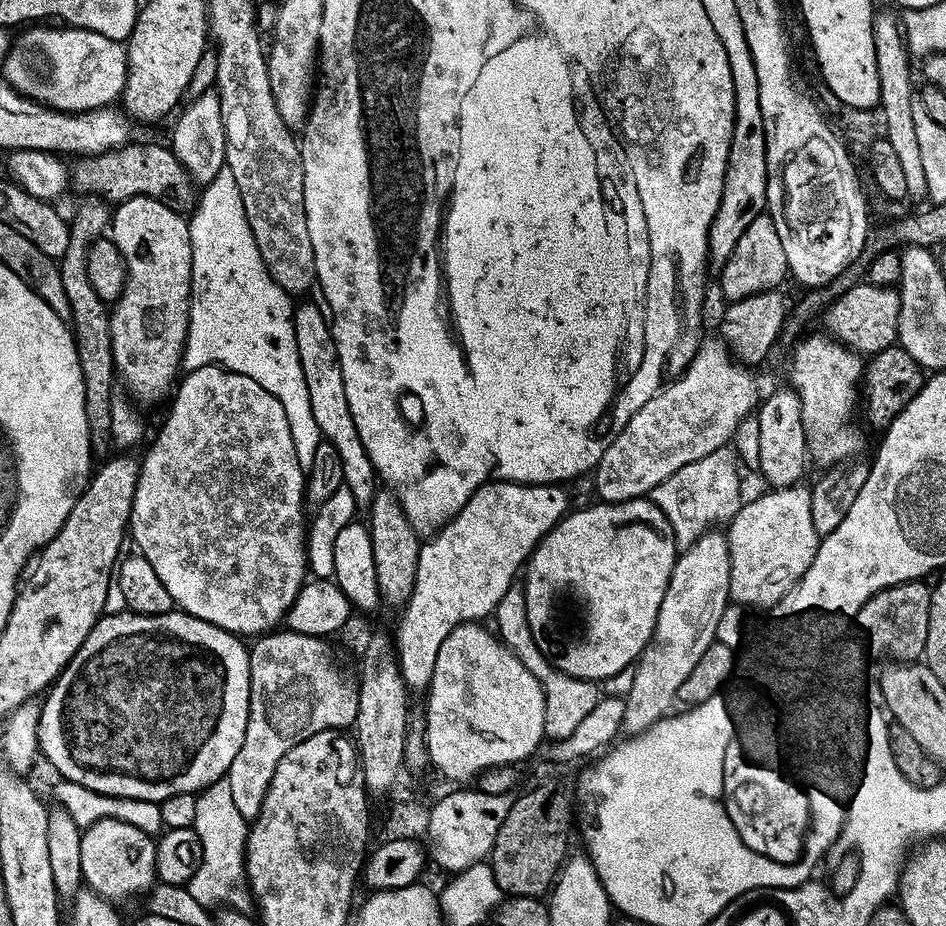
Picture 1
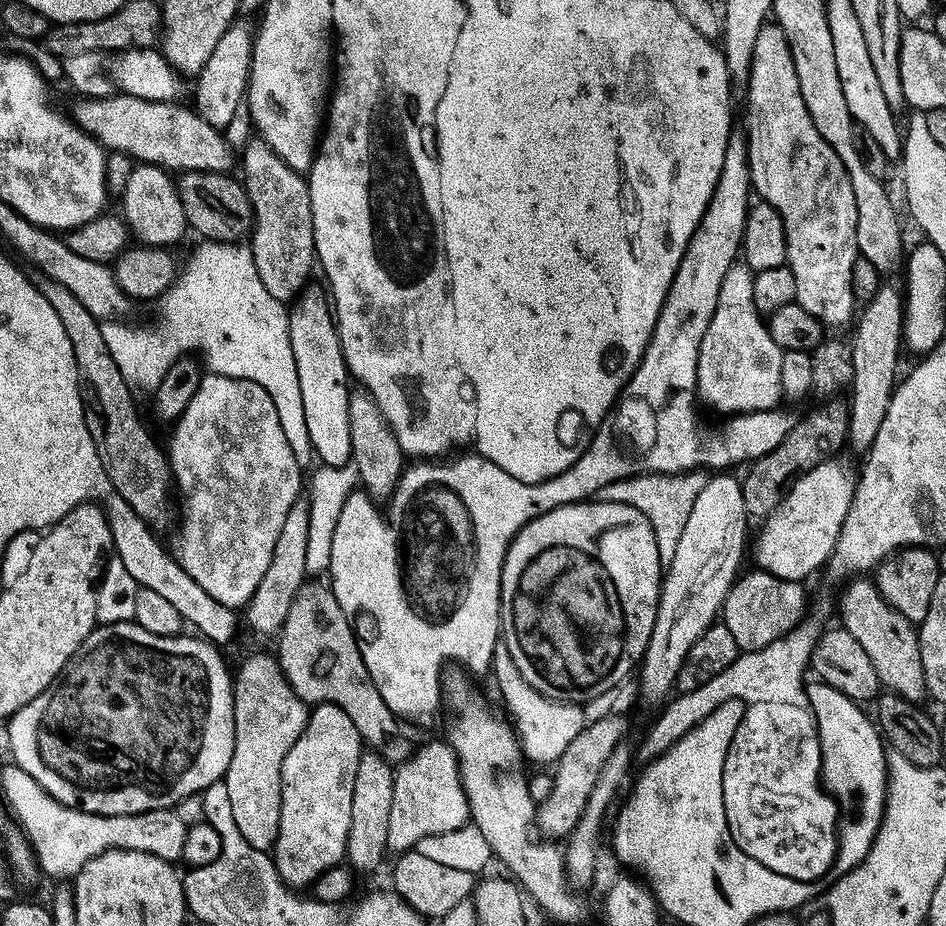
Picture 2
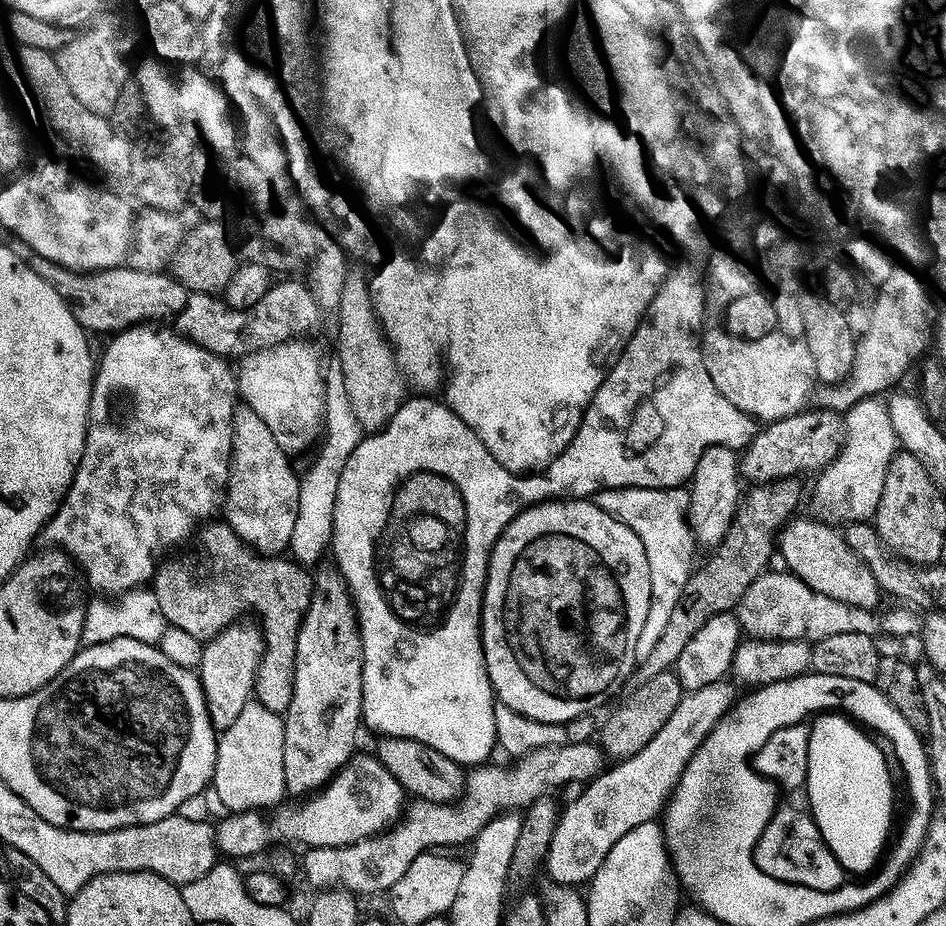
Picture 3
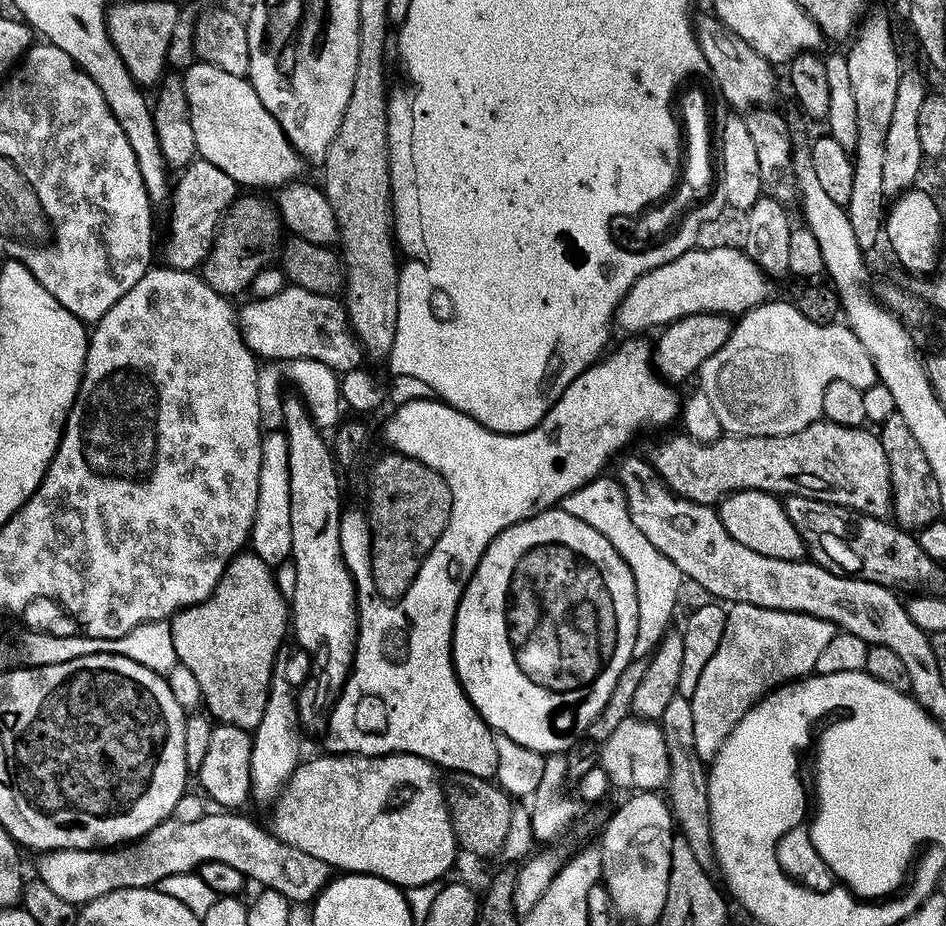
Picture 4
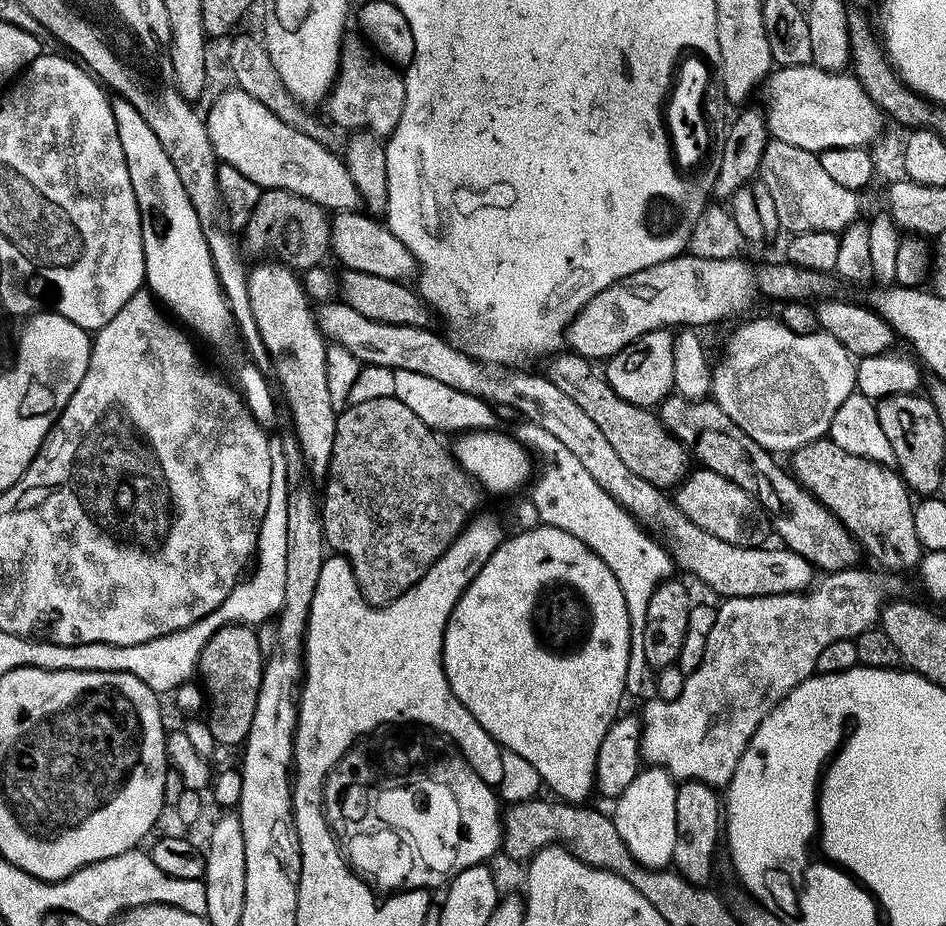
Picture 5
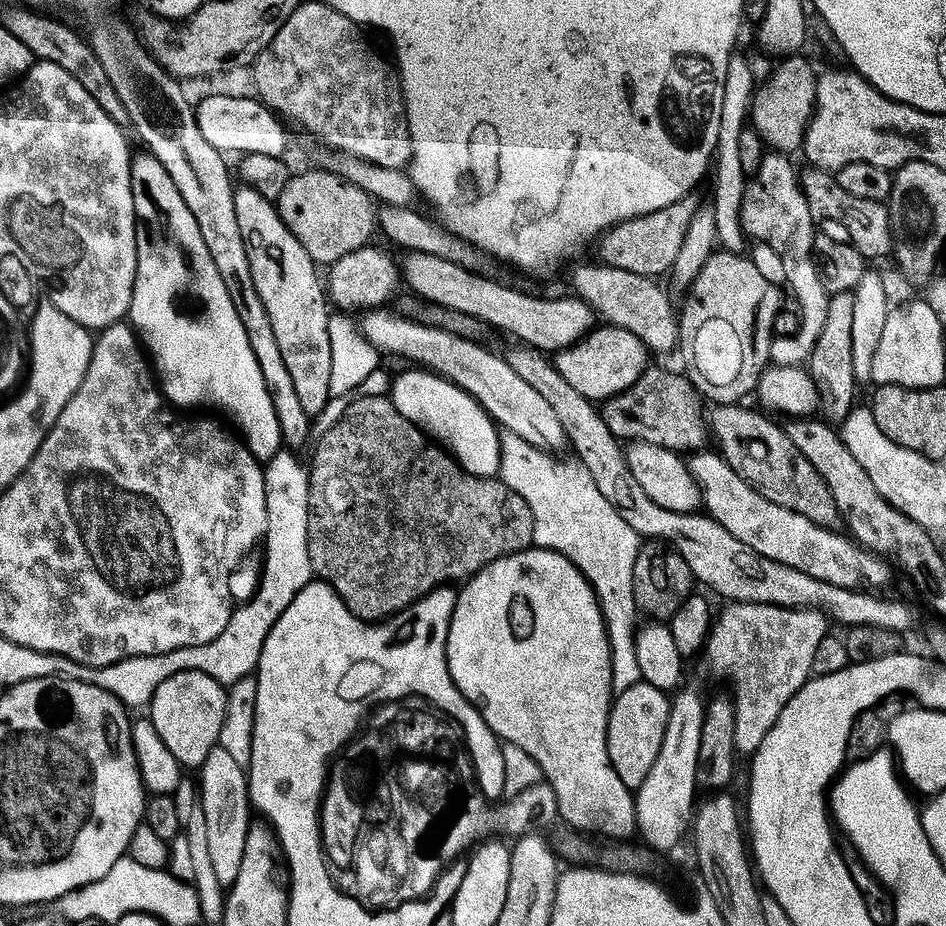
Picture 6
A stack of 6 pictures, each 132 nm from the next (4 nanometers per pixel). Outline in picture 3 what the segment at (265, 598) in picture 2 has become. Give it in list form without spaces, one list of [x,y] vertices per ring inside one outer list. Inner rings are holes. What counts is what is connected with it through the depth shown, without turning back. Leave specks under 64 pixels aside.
[[[240,618],[231,622],[203,645],[198,675],[213,731],[221,732],[228,729],[251,701],[257,666],[260,665],[263,653],[263,629],[257,621],[250,618]]]

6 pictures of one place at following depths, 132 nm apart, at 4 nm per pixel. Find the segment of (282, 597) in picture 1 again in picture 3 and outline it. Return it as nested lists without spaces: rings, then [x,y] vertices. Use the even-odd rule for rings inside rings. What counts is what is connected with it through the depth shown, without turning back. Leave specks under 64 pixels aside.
[[[247,406],[233,407],[230,433],[232,436],[232,449],[230,451],[226,487],[222,492],[223,519],[232,527],[240,543],[247,545],[253,552],[266,556],[283,553],[288,548],[290,538],[294,534],[300,484],[297,475],[294,476],[288,466],[289,453],[280,449],[278,442],[274,442],[272,431],[254,414],[254,410]]]

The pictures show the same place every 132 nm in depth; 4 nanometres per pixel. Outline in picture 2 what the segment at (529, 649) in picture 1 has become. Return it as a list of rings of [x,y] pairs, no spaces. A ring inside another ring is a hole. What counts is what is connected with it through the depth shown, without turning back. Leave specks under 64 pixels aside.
[[[503,642],[497,643],[492,655],[490,676],[496,679],[496,688],[508,707],[507,715],[515,727],[521,753],[527,759],[529,756],[538,766],[555,765],[556,759],[566,751],[570,742],[574,742],[574,738],[578,738],[585,726],[586,715],[584,716],[583,707],[562,700],[548,700],[538,694],[538,690],[534,690],[530,682],[526,682],[526,678],[518,674],[518,666],[514,666],[514,658],[510,658],[510,650],[506,650]]]

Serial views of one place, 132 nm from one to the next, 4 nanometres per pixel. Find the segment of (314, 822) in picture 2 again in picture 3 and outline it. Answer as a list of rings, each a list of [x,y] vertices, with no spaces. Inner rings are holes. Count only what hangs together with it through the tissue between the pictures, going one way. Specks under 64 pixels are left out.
[[[328,566],[315,573],[312,597],[303,612],[296,635],[296,668],[292,671],[292,697],[284,721],[284,786],[293,797],[315,794],[335,776],[339,768],[352,759],[356,748],[356,731],[362,728],[362,650],[358,613],[348,588],[335,567]]]

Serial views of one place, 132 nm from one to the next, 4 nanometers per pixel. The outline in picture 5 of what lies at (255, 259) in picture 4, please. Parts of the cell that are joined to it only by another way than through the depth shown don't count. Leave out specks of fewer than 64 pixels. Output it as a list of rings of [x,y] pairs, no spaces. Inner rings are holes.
[[[265,188],[261,191],[257,205],[254,206],[249,220],[242,229],[242,235],[244,235],[244,240],[242,236],[242,244],[245,249],[248,247],[256,255],[256,258],[275,258],[279,263],[285,264],[287,268],[303,274],[308,268],[325,263],[324,255],[326,257],[329,255],[332,243],[331,229],[329,213],[314,202],[310,202],[285,188]]]

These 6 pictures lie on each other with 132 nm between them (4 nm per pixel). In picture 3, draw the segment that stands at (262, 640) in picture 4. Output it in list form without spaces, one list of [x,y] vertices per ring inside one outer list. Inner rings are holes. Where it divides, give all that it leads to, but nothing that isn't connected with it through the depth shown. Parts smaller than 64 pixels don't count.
[[[213,522],[205,523],[203,527],[195,533],[194,541],[196,540],[196,549],[194,549],[193,552],[188,552],[185,556],[178,557],[177,560],[168,560],[165,564],[163,561],[163,563],[157,567],[156,574],[150,581],[150,591],[156,602],[156,611],[162,614],[165,625],[172,625],[177,627],[178,630],[184,630],[186,634],[190,634],[196,640],[201,642],[207,642],[212,639],[212,637],[216,636],[223,628],[235,621],[241,614],[254,614],[250,612],[257,612],[257,614],[261,616],[256,615],[259,617],[258,623],[263,629],[264,653],[261,656],[260,665],[257,666],[254,700],[255,703],[261,704],[270,712],[283,714],[288,711],[290,698],[292,697],[292,671],[296,668],[296,635],[300,629],[302,614],[308,608],[308,603],[312,597],[313,577],[311,575],[307,576],[307,574],[304,573],[307,571],[305,571],[301,565],[297,564],[295,559],[287,558],[288,560],[280,560],[284,558],[281,558],[279,555],[266,556],[253,552],[247,545],[240,543],[240,540],[234,534],[232,527],[226,522],[219,522],[220,524],[212,523]]]

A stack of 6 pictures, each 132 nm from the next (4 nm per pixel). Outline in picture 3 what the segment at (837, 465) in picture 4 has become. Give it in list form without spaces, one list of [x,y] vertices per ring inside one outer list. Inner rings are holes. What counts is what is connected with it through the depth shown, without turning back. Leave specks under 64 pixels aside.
[[[811,407],[810,412],[799,410],[792,416],[765,423],[756,437],[742,450],[738,472],[752,484],[770,484],[799,477],[799,472],[819,473],[840,452],[842,416],[826,408]]]

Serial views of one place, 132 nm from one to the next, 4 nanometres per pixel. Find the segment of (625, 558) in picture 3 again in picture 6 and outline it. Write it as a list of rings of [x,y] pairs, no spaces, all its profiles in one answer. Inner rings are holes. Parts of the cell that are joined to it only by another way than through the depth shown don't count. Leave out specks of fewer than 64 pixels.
[[[530,547],[522,552],[511,552],[509,556],[500,556],[490,562],[479,573],[471,577],[459,589],[454,614],[448,631],[448,669],[452,680],[458,686],[462,695],[480,711],[480,717],[490,726],[495,736],[500,737],[505,744],[522,746],[534,762],[538,762],[541,777],[551,786],[556,795],[556,812],[563,823],[581,833],[597,832],[600,836],[608,836],[609,841],[624,842],[629,839],[631,832],[637,831],[636,798],[634,792],[622,784],[615,773],[607,756],[607,720],[609,708],[614,699],[612,690],[612,651],[608,645],[608,629],[604,627],[604,616],[600,613],[600,603],[596,601],[596,592],[592,585],[573,564],[560,552],[549,548]]]

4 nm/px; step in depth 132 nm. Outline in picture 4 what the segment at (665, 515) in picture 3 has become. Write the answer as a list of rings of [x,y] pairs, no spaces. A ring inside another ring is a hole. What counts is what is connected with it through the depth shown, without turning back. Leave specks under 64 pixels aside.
[[[597,478],[588,484],[583,484],[578,490],[574,490],[562,502],[563,510],[566,514],[574,514],[574,518],[582,518],[586,526],[594,526],[602,538],[610,538],[610,546],[622,554],[626,566],[630,566],[630,574],[634,574],[634,586],[638,594],[638,634],[634,638],[634,650],[632,659],[647,661],[656,651],[657,645],[669,631],[668,623],[672,620],[672,615],[676,612],[676,599],[680,596],[680,583],[682,577],[678,566],[658,550],[634,526],[634,518],[630,518],[628,503],[624,497],[624,489],[619,481],[604,480]]]

